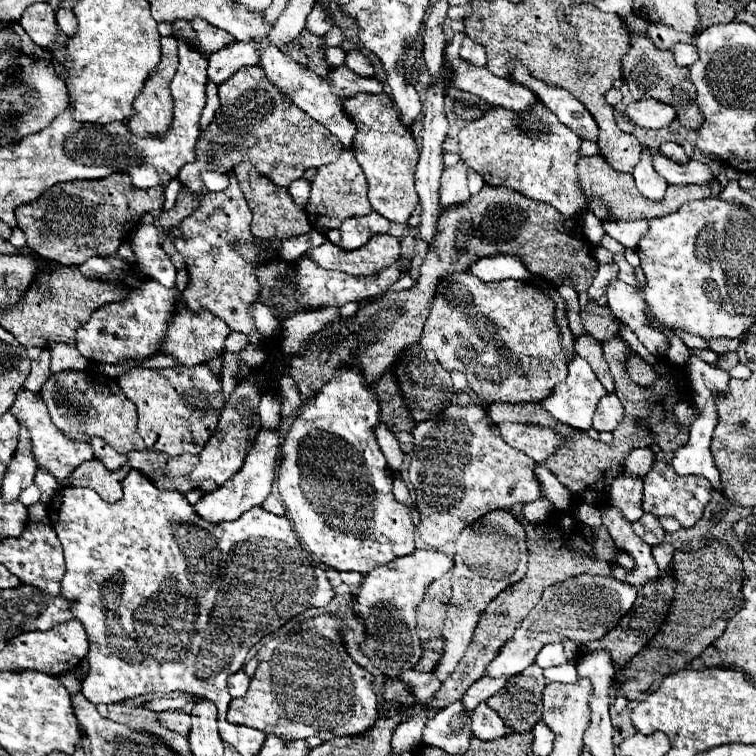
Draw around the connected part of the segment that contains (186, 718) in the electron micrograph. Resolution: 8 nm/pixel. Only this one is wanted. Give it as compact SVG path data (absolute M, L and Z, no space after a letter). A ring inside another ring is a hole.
M183 710L159 712L159 718L161 718L161 722L163 722L165 728L175 730L175 732L179 732L179 734L183 734L183 736L187 736L189 730L191 730L191 716L185 714Z

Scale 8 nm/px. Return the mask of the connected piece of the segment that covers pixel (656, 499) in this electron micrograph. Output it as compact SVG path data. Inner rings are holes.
M655 460L651 470L643 476L643 510L651 512L655 516L671 516L675 518L683 528L695 526L695 522L703 516L703 510L707 502L711 500L711 484L701 476L687 476L687 480L679 474L675 474L673 466L661 460Z

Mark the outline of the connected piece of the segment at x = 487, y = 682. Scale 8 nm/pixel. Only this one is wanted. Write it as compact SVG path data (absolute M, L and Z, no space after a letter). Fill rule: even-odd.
M483 676L479 678L465 694L463 694L463 704L467 710L475 710L477 704L489 700L491 696L495 696L501 688L505 688L509 682L509 678L491 678L491 676Z

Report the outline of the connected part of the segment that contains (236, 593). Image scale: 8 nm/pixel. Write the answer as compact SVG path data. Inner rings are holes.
M129 472L123 478L123 498L115 504L107 504L101 500L101 496L91 488L61 488L47 504L49 522L53 524L59 542L65 550L65 562L67 562L67 574L63 578L63 590L61 594L69 600L73 600L73 616L79 618L85 626L85 632L89 636L89 676L83 680L83 694L91 702L101 704L115 704L121 700L129 700L135 696L143 696L149 692L189 692L195 696L203 696L207 700L211 698L223 698L223 690L227 690L227 678L235 674L243 662L245 654L251 646L255 646L263 636L277 632L285 622L299 616L307 608L323 608L327 606L335 592L327 580L327 574L319 562L311 560L311 554L305 552L297 540L297 534L291 526L291 522L285 516L269 514L263 508L251 508L247 514L243 514L235 522L203 522L201 518L195 518L193 506L187 502L187 498L179 492L167 492L151 486L143 478L143 474Z

